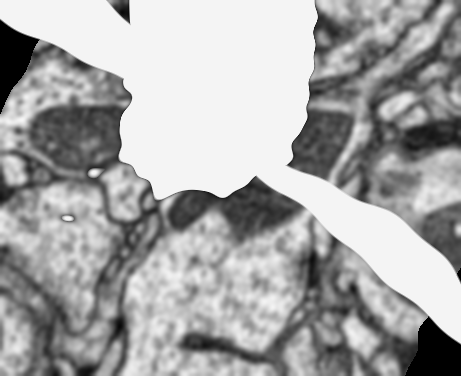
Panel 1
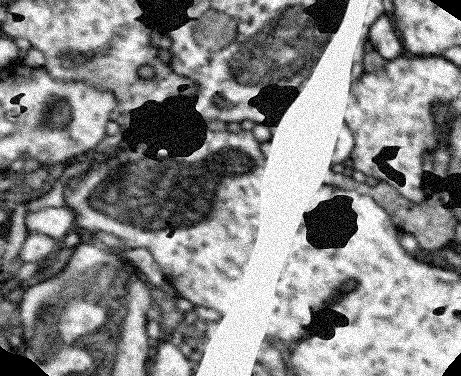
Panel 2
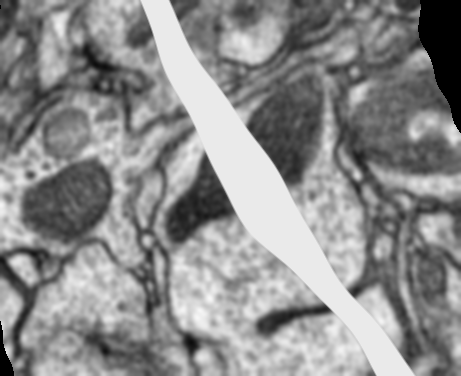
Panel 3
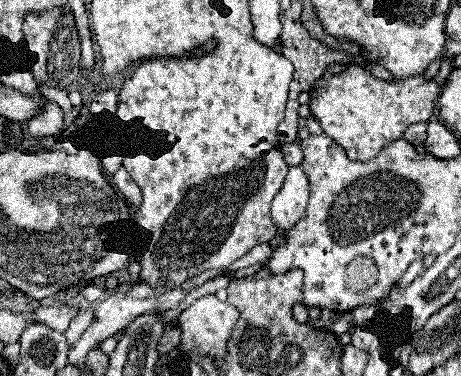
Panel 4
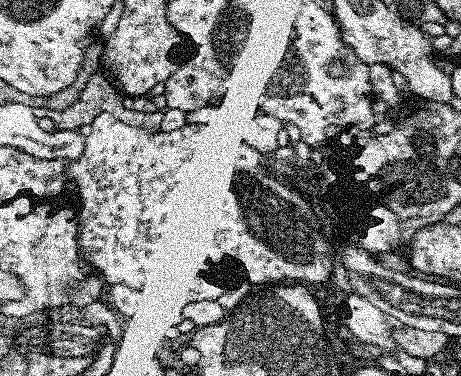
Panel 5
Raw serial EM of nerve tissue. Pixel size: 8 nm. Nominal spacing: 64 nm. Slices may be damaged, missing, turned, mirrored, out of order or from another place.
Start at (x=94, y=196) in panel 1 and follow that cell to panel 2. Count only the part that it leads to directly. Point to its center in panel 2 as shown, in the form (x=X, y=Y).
(x=390, y=120)

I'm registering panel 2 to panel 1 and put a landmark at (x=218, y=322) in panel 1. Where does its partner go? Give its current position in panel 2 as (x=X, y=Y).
(x=314, y=286)

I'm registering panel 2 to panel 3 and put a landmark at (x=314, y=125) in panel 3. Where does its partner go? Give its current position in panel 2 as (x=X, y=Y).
(x=134, y=218)

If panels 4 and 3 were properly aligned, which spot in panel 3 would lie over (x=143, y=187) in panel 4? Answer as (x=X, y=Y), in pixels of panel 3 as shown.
(x=334, y=168)

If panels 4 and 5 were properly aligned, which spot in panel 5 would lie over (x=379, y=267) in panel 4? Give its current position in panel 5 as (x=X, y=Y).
(x=332, y=50)

